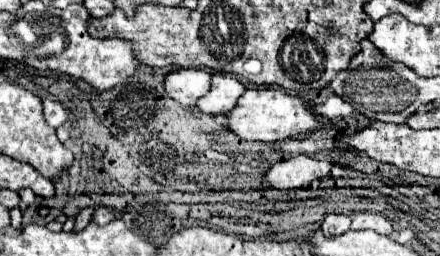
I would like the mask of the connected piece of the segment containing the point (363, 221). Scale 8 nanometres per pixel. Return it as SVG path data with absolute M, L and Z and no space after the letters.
M359 212L359 214L353 214L351 230L375 230L375 232L385 234L385 236L389 236L393 232L391 222L383 214L379 214L379 212Z

